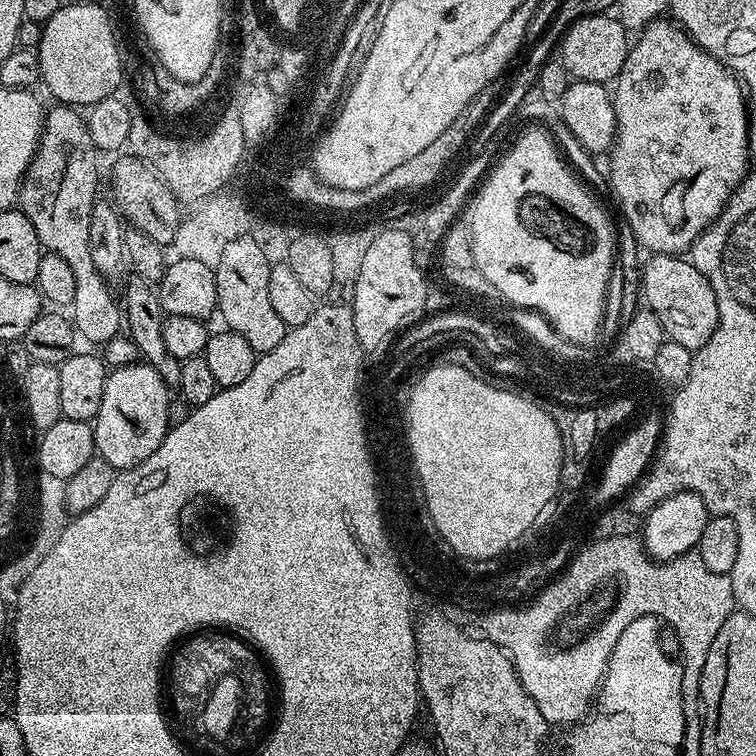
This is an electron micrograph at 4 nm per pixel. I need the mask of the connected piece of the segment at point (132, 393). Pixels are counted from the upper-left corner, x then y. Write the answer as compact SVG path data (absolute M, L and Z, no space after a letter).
M145 362L113 367L106 378L106 390L102 390L102 406L98 406L98 414L94 421L96 430L96 451L99 459L114 470L133 468L139 464L144 464L154 450L162 442L162 438L170 427L167 420L167 406L170 399L170 391L166 382L154 366Z

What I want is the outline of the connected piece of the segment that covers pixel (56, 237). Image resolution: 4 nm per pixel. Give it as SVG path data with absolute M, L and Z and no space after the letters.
M52 106L44 118L40 144L20 184L18 208L30 218L34 234L38 234L44 252L53 252L66 258L70 270L78 274L95 273L91 258L90 222L93 201L94 142L90 138L85 117L75 107Z

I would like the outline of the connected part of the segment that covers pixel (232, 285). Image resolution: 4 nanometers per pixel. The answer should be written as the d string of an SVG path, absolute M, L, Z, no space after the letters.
M242 236L230 242L221 254L221 260L215 264L216 270L216 307L219 315L224 315L227 331L242 334L257 354L274 350L282 342L285 326L278 318L274 306L270 303L270 270L265 265L264 245L259 239Z

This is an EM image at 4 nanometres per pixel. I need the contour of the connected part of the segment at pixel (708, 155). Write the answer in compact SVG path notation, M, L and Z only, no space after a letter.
M671 18L652 20L635 37L634 43L628 49L628 57L622 70L616 75L614 91L612 92L612 105L616 111L616 138L612 142L610 157L612 156L612 174L610 172L610 188L616 191L616 200L624 211L623 223L630 230L634 230L634 238L641 249L661 256L678 256L687 253L696 239L705 232L722 214L728 205L728 199L739 188L745 176L750 171L748 159L748 105L746 92L741 81L730 71L723 60L714 58L706 50L699 48L688 33Z

